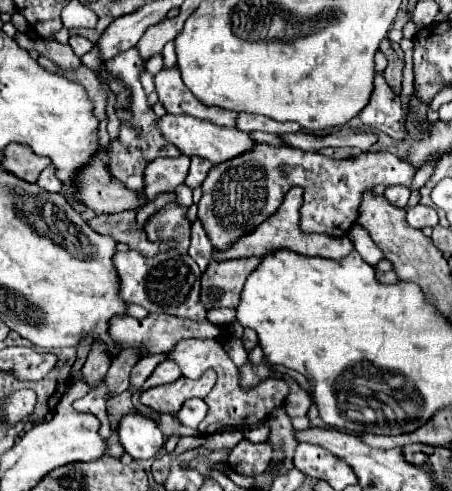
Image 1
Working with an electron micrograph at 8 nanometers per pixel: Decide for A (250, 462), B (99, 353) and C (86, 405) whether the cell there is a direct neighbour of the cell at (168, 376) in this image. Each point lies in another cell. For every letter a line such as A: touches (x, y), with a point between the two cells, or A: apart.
A: apart
B: apart
C: apart

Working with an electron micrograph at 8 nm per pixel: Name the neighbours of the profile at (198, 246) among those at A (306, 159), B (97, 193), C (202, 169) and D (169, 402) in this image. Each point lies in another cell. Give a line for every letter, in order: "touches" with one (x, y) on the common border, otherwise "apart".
A: touches (206, 233)
B: apart
C: apart
D: apart

